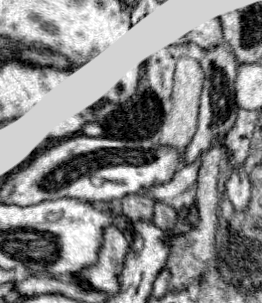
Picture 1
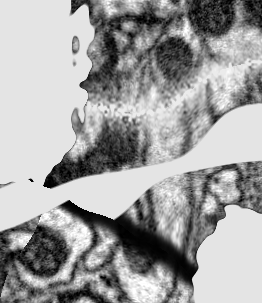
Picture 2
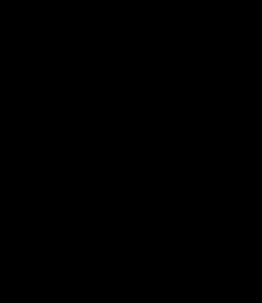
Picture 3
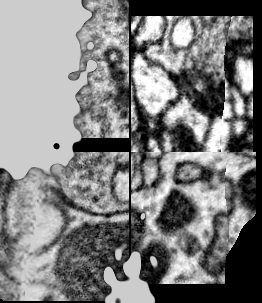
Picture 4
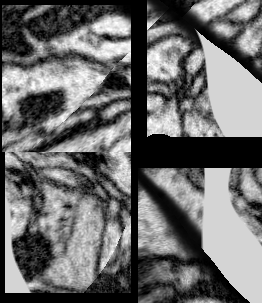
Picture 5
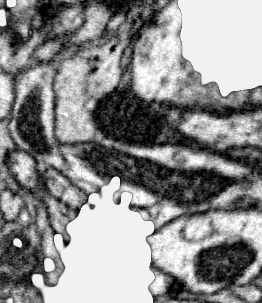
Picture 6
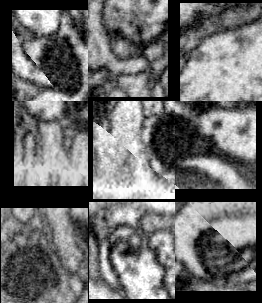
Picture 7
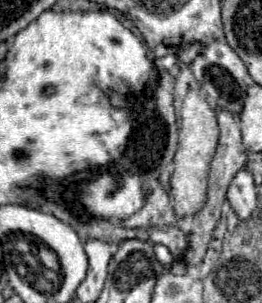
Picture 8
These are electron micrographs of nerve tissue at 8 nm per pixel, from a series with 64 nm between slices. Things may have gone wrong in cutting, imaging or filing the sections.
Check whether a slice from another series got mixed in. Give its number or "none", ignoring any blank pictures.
4

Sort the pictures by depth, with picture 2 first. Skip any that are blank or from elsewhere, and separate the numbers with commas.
2, 8, 7, 1, 6, 5

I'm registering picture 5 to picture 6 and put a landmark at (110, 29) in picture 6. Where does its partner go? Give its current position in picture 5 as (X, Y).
(53, 176)

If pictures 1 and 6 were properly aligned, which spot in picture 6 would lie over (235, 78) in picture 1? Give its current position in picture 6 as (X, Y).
(20, 87)

